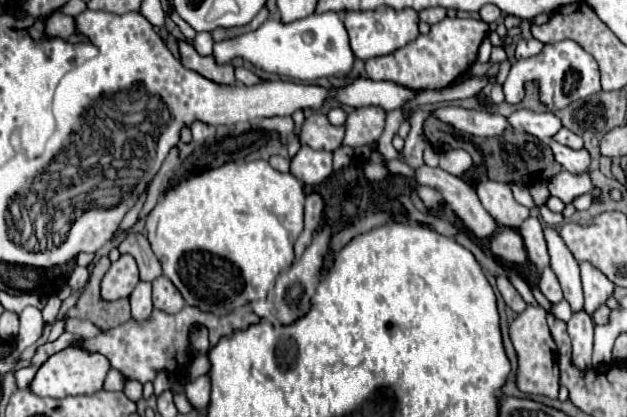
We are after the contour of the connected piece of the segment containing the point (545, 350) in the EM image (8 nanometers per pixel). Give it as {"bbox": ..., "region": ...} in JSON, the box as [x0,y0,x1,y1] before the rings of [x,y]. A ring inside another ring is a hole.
{"bbox":[509,306,559,400],"region":[[[527,306],[527,310],[509,324],[509,338],[515,346],[517,364],[519,364],[515,374],[517,388],[523,394],[537,394],[555,400],[559,396],[559,356],[557,356],[557,346],[549,334],[545,316],[547,312],[543,308]]]}

